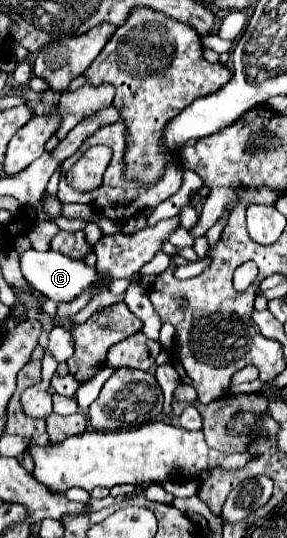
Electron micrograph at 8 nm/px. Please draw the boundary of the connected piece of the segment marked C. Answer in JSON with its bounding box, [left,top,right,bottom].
[20,250,100,302]

